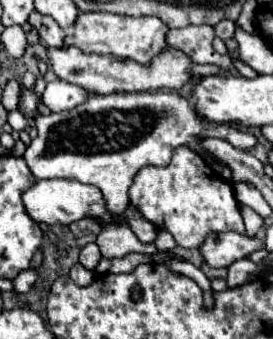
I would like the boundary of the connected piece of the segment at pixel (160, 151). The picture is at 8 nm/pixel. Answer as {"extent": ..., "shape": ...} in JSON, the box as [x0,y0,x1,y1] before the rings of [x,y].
{"extent":[24,92,256,258],"shape":[[[138,92],[138,94],[108,94],[108,96],[92,96],[88,98],[84,104],[66,110],[66,112],[52,112],[48,116],[38,116],[36,118],[36,128],[38,128],[38,136],[30,140],[30,144],[26,146],[24,152],[24,160],[32,172],[32,176],[36,180],[42,178],[56,178],[56,176],[64,176],[64,178],[74,178],[82,184],[92,184],[96,186],[106,202],[106,210],[110,212],[110,220],[102,220],[102,218],[94,218],[100,226],[102,232],[96,238],[96,244],[102,252],[104,258],[124,258],[130,252],[138,252],[144,254],[144,244],[136,238],[136,234],[132,232],[132,228],[126,224],[126,210],[128,210],[128,188],[132,184],[134,174],[146,166],[146,164],[156,164],[156,166],[166,166],[170,162],[170,154],[174,150],[174,146],[190,146],[192,150],[196,150],[198,154],[202,154],[206,158],[206,162],[214,162],[212,158],[208,158],[200,146],[198,140],[206,138],[206,136],[216,136],[222,138],[226,142],[230,142],[236,148],[252,148],[256,144],[256,138],[250,136],[248,132],[236,130],[236,128],[228,128],[224,124],[208,124],[206,120],[202,120],[200,116],[194,114],[194,110],[190,108],[190,104],[174,94],[174,92]]]}

